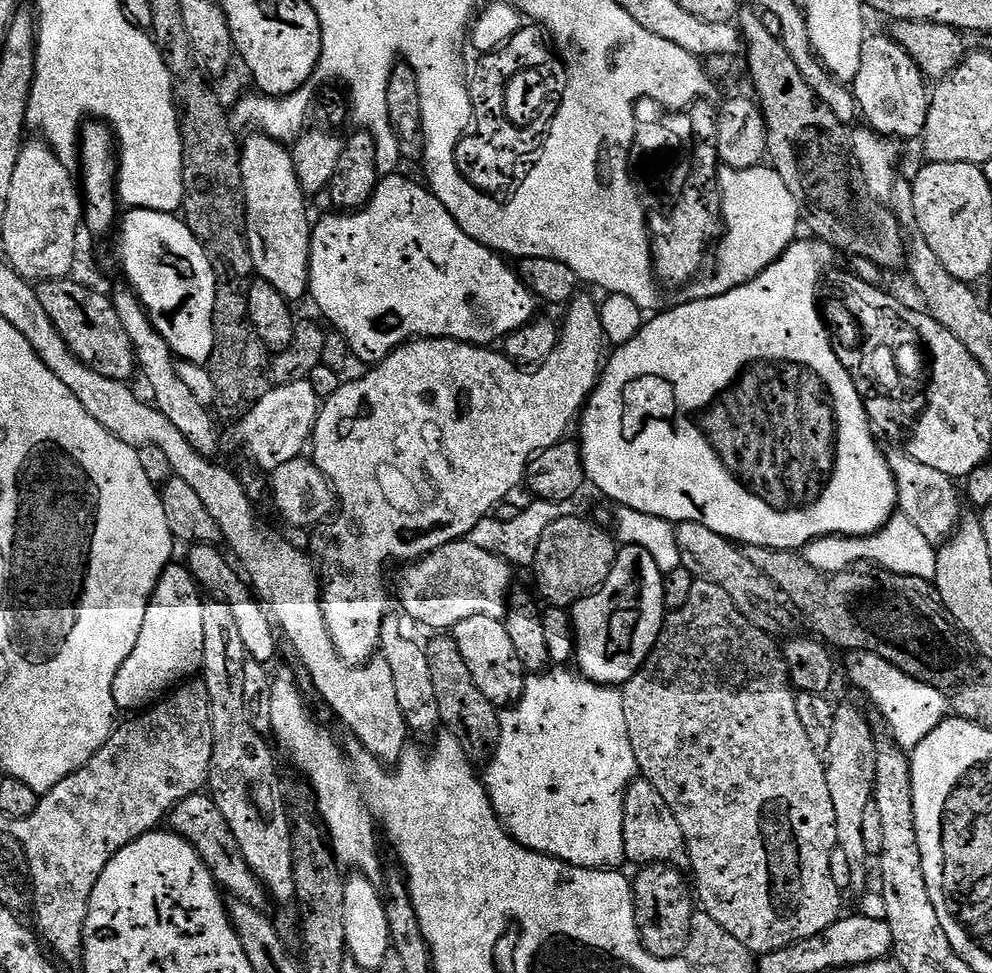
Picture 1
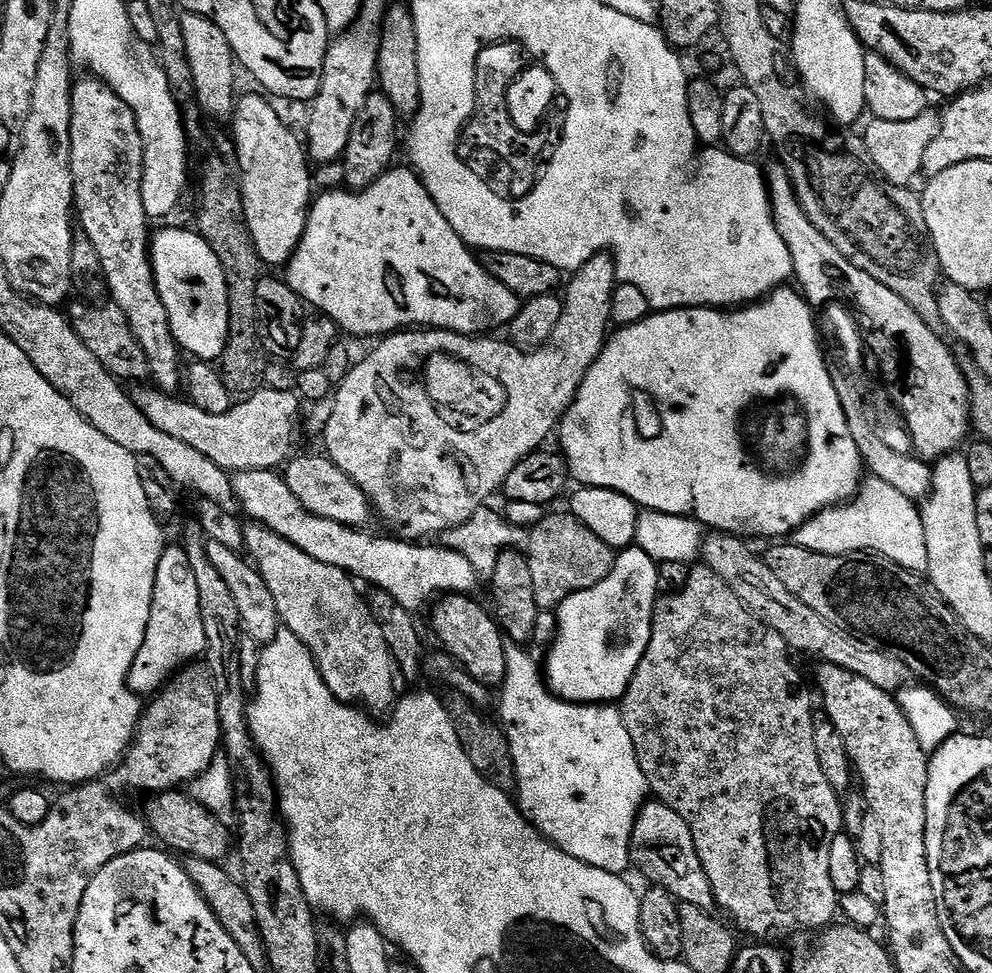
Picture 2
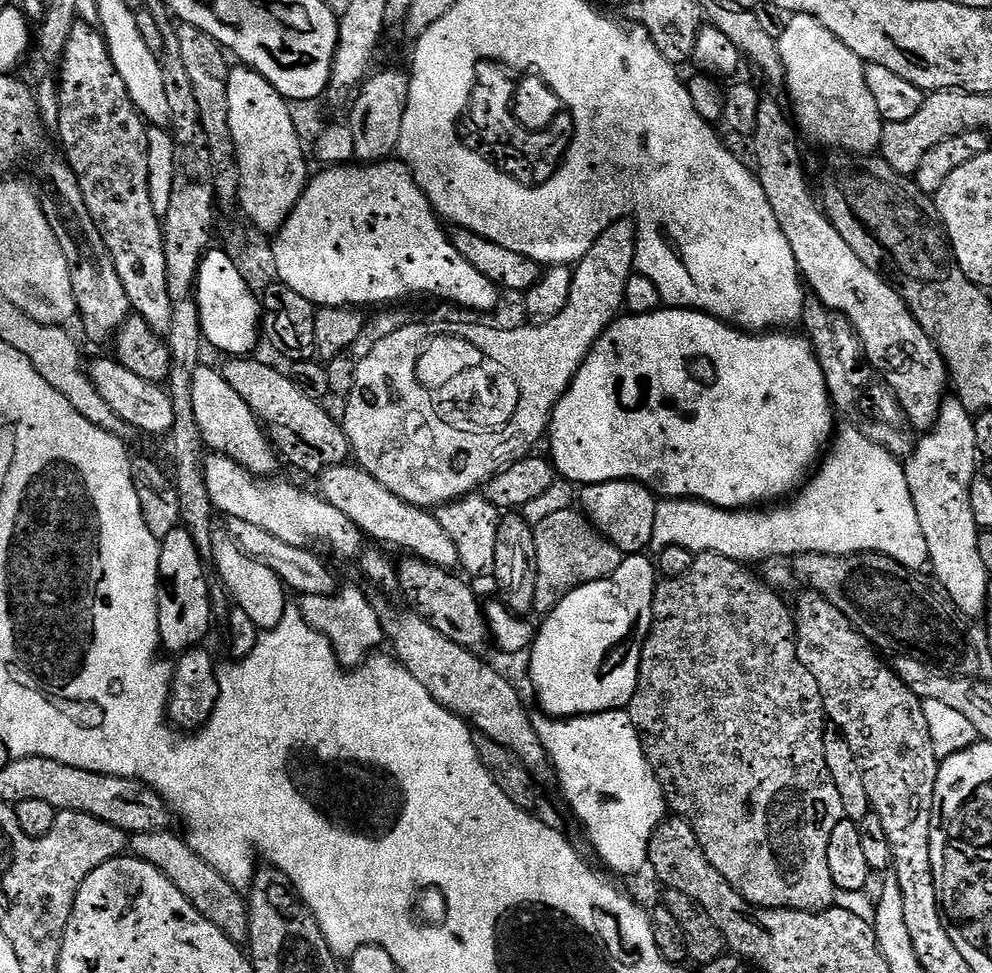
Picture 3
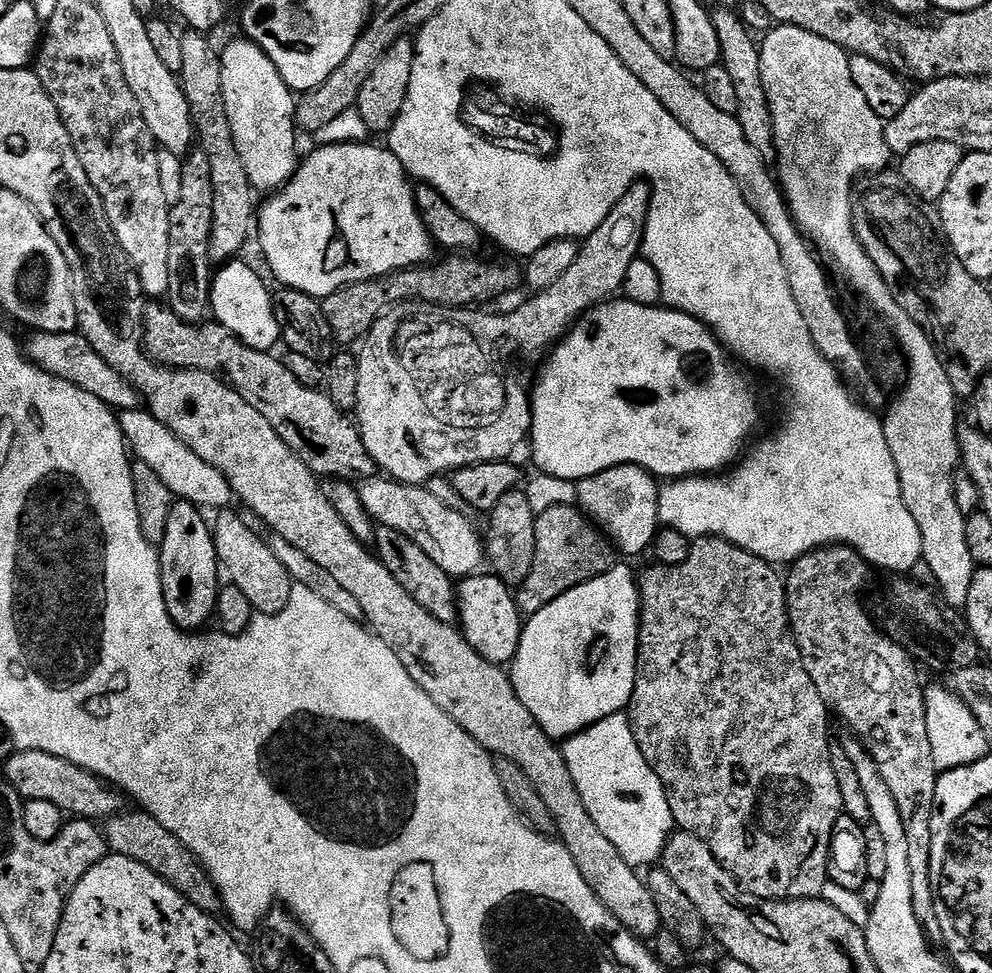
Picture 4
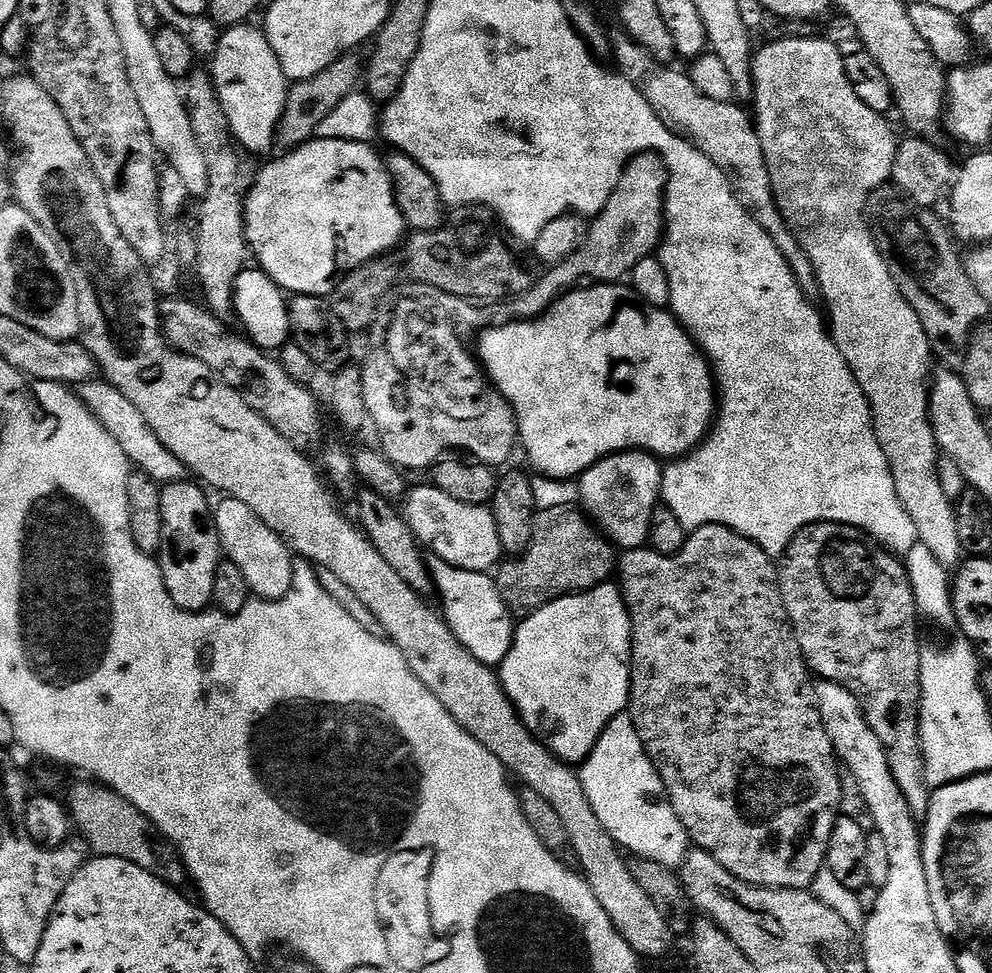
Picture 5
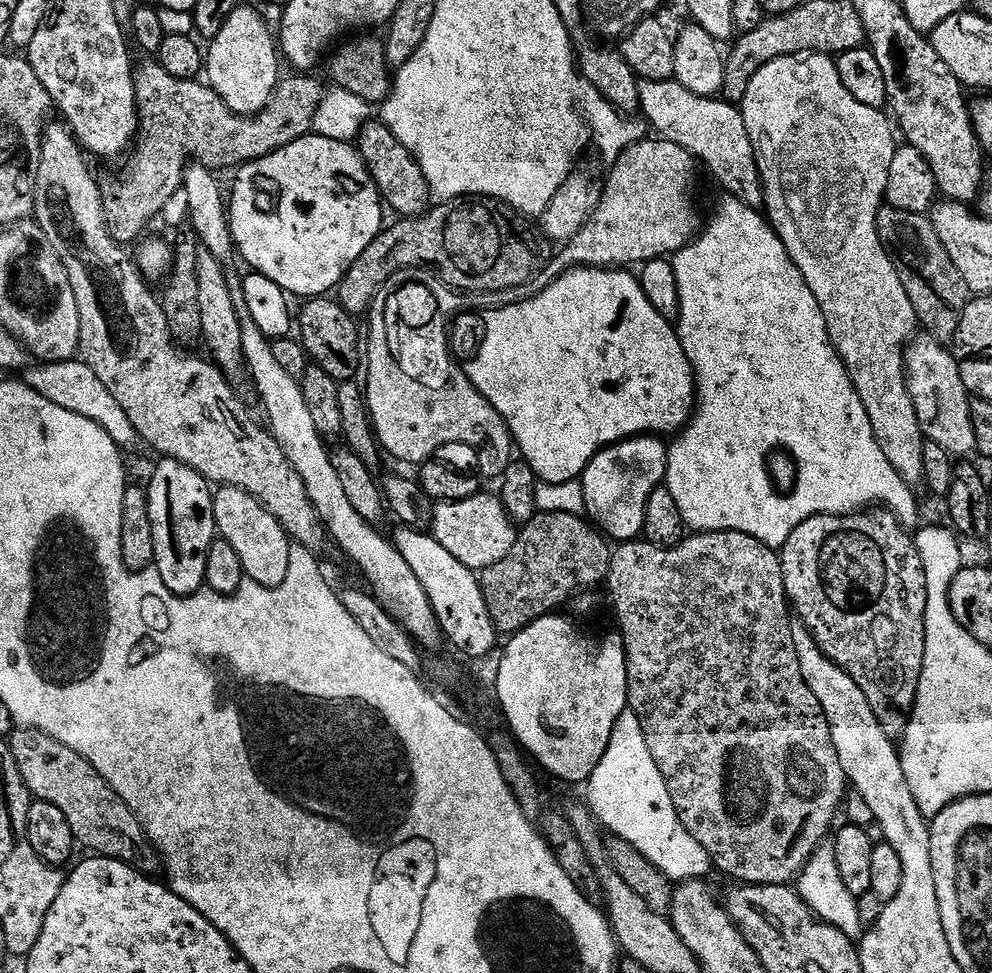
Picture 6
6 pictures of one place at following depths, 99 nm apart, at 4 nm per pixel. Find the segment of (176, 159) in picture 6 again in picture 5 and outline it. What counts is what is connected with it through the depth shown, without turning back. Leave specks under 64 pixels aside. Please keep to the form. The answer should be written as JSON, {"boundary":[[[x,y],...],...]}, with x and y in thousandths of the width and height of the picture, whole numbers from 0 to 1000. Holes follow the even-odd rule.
{"boundary":[[[348,55],[338,62],[325,76],[321,76],[311,82],[303,82],[295,85],[290,92],[288,109],[280,131],[280,144],[287,153],[301,152],[309,148],[320,139],[322,129],[334,117],[339,109],[348,106],[351,99],[359,90],[359,85],[365,82],[365,62],[359,55]]]}

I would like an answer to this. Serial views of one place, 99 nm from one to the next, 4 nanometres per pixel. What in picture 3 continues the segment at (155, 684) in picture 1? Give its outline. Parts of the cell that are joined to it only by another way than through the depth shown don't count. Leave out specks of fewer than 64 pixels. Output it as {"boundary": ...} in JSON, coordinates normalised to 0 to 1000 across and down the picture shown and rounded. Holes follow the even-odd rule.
{"boundary":[[[184,541],[161,556],[161,660],[166,671],[184,672],[199,665],[216,638],[212,595],[206,584],[208,577]]]}

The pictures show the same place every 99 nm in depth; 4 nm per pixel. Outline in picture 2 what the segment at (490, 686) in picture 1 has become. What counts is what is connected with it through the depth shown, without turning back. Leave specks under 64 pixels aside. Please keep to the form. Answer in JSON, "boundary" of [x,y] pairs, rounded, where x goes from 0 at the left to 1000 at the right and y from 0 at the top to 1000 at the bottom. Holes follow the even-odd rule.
{"boundary":[[[453,610],[434,626],[435,645],[449,671],[460,679],[473,695],[489,705],[507,704],[510,684],[510,655],[495,628],[492,629],[472,610]]]}

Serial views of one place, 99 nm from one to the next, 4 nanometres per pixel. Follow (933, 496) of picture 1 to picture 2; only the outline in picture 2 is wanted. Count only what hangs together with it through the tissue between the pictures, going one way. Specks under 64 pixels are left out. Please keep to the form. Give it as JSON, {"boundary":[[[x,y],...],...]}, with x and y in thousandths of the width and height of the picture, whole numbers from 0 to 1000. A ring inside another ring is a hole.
{"boundary":[[[843,378],[843,387],[839,392],[841,401],[845,401],[845,409],[849,413],[849,421],[853,425],[853,434],[857,438],[857,446],[861,446],[861,454],[865,454],[867,470],[871,473],[874,484],[884,493],[897,495],[897,499],[901,499],[901,504],[905,504],[905,508],[911,508],[920,516],[930,515],[940,505],[940,481],[922,467],[914,469],[913,466],[898,460],[883,445],[884,437],[871,432],[871,419],[863,419],[863,415],[867,415],[871,403],[855,399],[855,391],[851,391],[851,382],[847,382],[847,378]]]}

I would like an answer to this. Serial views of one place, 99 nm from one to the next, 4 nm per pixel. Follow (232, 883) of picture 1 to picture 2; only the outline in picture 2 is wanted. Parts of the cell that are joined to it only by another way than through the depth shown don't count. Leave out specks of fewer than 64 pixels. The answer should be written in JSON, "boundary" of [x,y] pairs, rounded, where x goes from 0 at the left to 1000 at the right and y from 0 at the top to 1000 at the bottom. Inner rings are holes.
{"boundary":[[[174,812],[162,814],[148,819],[143,829],[143,838],[154,860],[162,863],[160,866],[166,873],[195,884],[225,885],[230,871],[235,871],[236,863],[230,860],[230,851],[225,847],[223,840],[208,828],[204,828],[189,813]]]}

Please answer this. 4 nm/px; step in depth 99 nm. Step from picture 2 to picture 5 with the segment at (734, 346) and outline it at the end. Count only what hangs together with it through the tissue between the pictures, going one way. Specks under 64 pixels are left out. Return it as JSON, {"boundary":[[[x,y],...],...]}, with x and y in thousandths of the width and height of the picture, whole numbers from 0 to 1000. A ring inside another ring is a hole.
{"boundary":[[[628,291],[602,292],[586,294],[576,300],[569,301],[547,325],[543,327],[524,327],[515,333],[501,333],[489,337],[483,342],[484,362],[482,370],[486,375],[497,399],[503,401],[520,427],[520,443],[526,465],[532,468],[532,473],[541,481],[545,490],[556,493],[572,493],[584,490],[586,486],[599,479],[604,473],[618,469],[624,465],[636,465],[645,461],[646,465],[657,466],[662,471],[684,471],[694,468],[710,453],[724,422],[724,400],[720,394],[720,382],[710,363],[702,356],[702,350],[695,345],[694,340],[686,335],[684,329],[673,319],[658,319],[639,303],[636,295]]]}

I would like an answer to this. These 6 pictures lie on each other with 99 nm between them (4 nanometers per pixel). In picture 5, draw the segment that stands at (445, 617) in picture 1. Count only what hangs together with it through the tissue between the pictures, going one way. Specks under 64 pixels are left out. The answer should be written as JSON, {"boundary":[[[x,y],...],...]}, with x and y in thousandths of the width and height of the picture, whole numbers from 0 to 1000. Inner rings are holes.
{"boundary":[[[97,391],[80,396],[79,406],[93,423],[93,429],[107,442],[107,446],[111,446],[111,450],[115,450],[115,454],[123,458],[123,467],[127,467],[130,478],[136,484],[145,485],[160,499],[179,497],[186,492],[185,477],[179,475],[179,471],[175,471],[175,467],[171,467],[171,462],[167,462],[163,454],[159,454],[159,448],[151,442],[151,438],[147,438],[147,432],[135,417],[135,413],[127,409],[127,405],[123,405],[111,394]]]}

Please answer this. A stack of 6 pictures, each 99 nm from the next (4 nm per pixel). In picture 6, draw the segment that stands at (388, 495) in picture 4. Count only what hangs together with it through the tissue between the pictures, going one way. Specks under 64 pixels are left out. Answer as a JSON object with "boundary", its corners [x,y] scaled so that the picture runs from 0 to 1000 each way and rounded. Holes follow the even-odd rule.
{"boundary":[[[488,509],[444,516],[435,524],[433,550],[446,557],[446,562],[454,565],[454,569],[458,569],[466,582],[477,586],[487,586],[498,582],[498,578],[506,578],[506,573],[514,569],[514,561],[518,561],[522,546],[521,540],[510,528],[503,509]]]}

